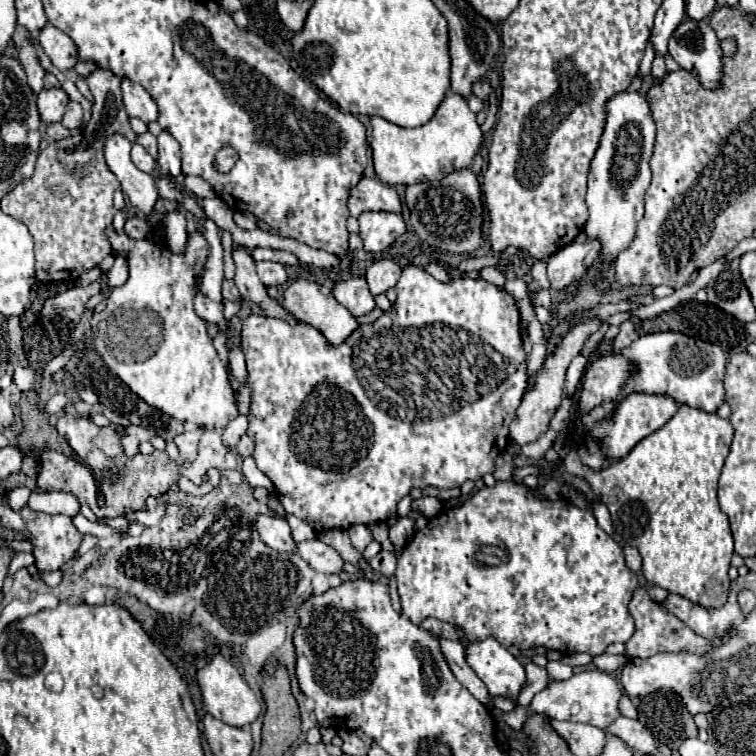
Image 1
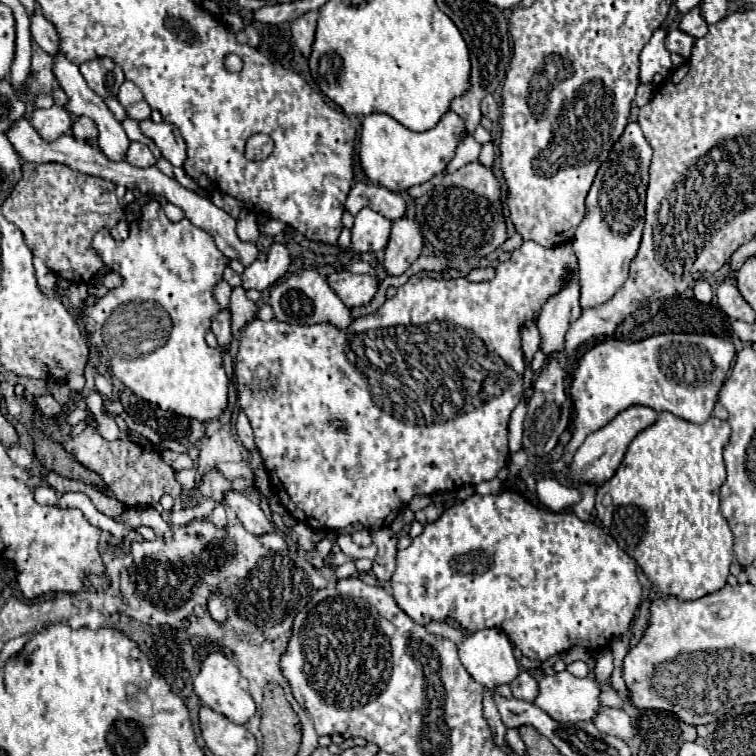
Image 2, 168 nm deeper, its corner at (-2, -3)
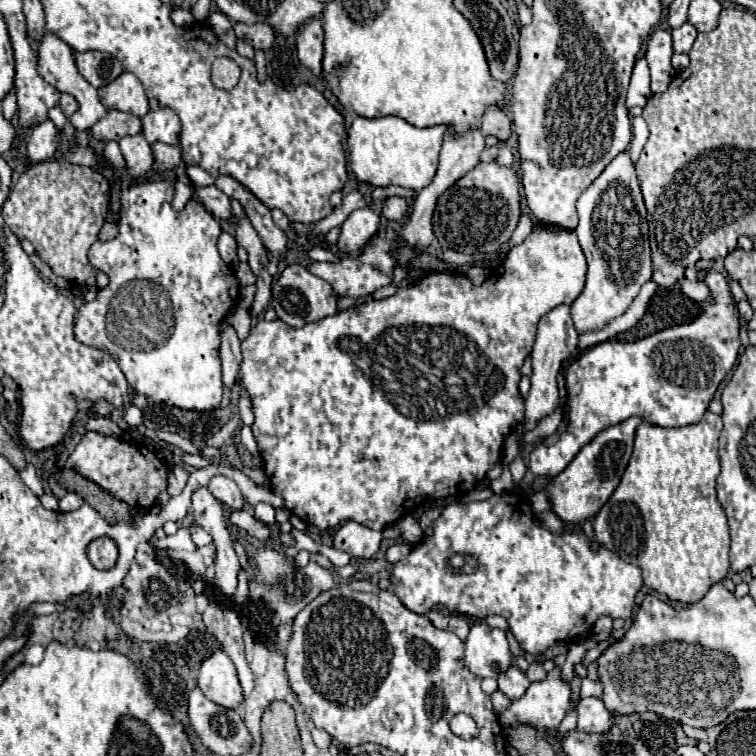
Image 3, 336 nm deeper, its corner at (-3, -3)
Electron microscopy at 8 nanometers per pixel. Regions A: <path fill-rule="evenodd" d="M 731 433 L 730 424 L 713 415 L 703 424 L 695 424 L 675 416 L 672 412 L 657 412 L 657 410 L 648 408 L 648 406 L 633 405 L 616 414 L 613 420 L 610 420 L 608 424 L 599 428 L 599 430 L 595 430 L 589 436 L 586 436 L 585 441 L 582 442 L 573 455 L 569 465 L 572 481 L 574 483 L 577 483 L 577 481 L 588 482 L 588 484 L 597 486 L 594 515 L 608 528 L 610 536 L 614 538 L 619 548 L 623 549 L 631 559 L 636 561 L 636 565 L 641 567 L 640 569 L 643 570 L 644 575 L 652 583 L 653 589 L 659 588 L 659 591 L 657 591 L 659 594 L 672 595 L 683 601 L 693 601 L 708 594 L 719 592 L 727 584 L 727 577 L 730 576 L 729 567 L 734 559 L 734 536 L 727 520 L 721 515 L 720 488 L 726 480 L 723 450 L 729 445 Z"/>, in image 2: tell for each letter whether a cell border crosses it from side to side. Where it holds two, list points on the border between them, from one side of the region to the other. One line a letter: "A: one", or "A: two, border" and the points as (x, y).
A: two, border (660, 412), (657, 419), (645, 427), (630, 442), (614, 473), (597, 486)

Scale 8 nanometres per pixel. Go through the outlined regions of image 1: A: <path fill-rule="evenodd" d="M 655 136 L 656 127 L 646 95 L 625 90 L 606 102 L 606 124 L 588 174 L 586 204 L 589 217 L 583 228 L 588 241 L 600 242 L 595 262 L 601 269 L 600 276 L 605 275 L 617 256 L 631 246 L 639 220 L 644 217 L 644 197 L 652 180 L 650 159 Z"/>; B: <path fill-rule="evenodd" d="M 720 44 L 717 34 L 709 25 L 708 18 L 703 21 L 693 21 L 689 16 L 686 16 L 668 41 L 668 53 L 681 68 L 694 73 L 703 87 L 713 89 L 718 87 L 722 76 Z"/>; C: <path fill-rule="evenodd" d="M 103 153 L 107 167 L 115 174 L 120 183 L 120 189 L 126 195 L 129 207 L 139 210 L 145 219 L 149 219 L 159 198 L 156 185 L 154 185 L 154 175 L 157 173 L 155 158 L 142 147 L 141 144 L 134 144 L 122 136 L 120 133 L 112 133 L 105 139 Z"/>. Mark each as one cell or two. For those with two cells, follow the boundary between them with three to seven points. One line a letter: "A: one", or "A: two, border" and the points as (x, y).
A: one
B: one
C: two, border (132, 144), (129, 152), (132, 162), (140, 170), (153, 175)

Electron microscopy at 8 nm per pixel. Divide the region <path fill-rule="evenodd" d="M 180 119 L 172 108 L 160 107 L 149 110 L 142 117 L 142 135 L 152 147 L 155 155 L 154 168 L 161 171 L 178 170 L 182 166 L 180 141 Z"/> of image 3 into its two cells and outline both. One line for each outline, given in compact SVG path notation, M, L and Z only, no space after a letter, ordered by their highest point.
M160 107L149 110L142 117L142 135L150 145L164 142L169 145L179 145L181 133L180 119L172 108Z
M155 142L151 145L155 155L154 168L161 171L178 170L178 164L182 166L181 149L177 145L164 144L164 142Z

